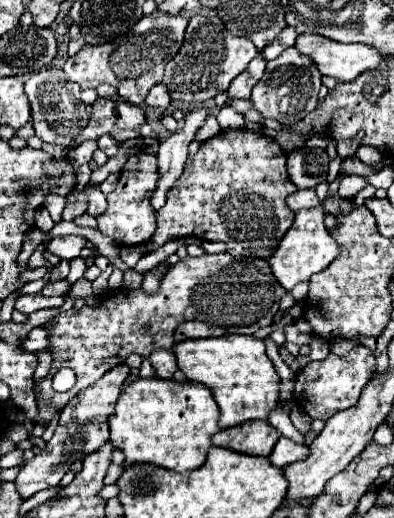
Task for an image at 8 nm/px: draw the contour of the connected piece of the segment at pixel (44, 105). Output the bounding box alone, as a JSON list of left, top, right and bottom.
[24,67,88,147]

